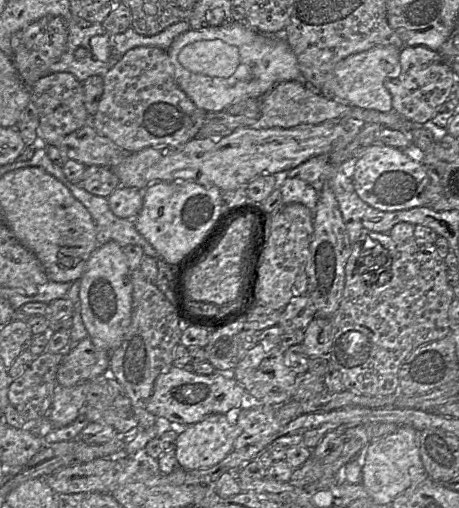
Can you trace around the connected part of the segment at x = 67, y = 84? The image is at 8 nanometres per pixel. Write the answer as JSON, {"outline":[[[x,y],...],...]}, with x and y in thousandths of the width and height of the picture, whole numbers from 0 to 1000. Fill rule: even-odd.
{"outline":[[[107,144],[61,173],[65,175],[65,199],[78,211],[85,232],[78,274],[105,285],[120,285],[144,266],[196,242],[196,226],[183,207],[179,163],[155,144]]]}

